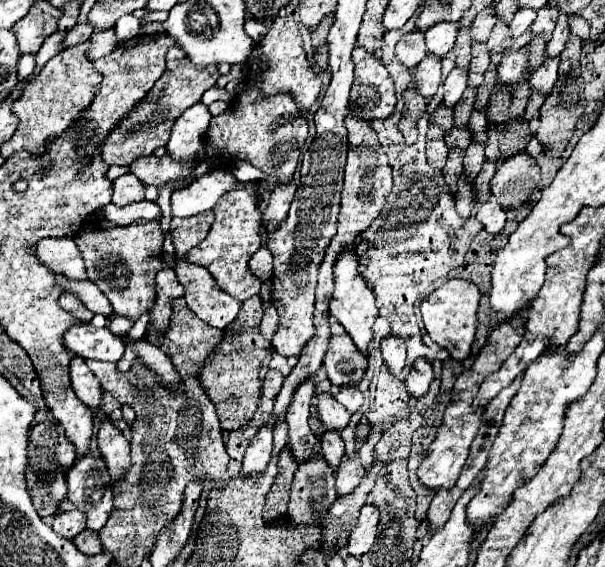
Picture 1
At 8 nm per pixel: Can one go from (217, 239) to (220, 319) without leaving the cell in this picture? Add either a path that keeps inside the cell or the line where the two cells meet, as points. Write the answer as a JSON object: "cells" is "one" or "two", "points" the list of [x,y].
{"cells":"two","points":[[185,258],[189,263],[205,267],[209,271],[210,276],[213,276],[214,282],[224,291],[224,294],[230,295],[241,304]]}

